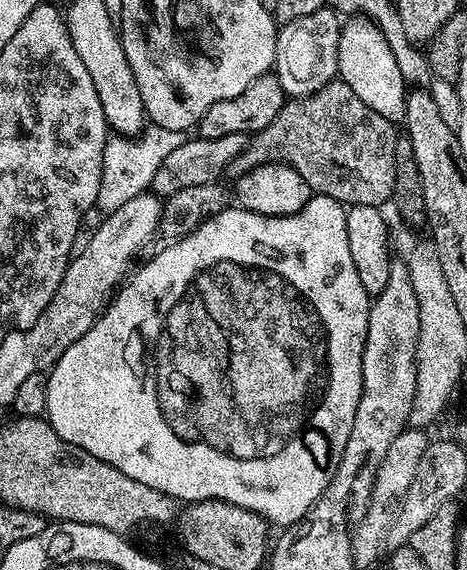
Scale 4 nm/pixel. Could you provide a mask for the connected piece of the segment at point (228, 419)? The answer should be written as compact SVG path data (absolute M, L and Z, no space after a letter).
M314 194L300 212L289 214L288 216L276 216L269 218L263 214L257 214L251 210L241 208L227 208L219 212L216 216L207 218L206 221L198 225L197 230L190 233L187 238L179 238L166 244L166 247L155 256L151 262L146 262L138 271L133 271L132 277L115 293L111 303L99 314L98 319L60 356L60 360L49 371L46 383L48 384L48 404L46 405L45 419L50 423L50 427L69 443L70 446L84 448L84 452L92 452L100 460L112 464L124 476L132 476L132 480L140 480L140 484L148 484L148 488L156 488L164 492L170 498L182 504L199 502L200 500L224 500L228 504L236 504L240 508L248 508L256 512L267 523L278 525L278 528L291 526L293 522L298 522L310 511L312 504L328 488L328 484L334 478L336 468L344 456L344 448L348 444L348 436L352 432L352 420L356 420L356 404L360 404L360 392L362 391L362 353L364 352L364 340L368 336L368 316L370 315L370 303L372 295L360 284L360 275L356 273L356 263L352 261L352 252L348 248L348 224L346 223L347 207L341 202L332 200L323 194Z

